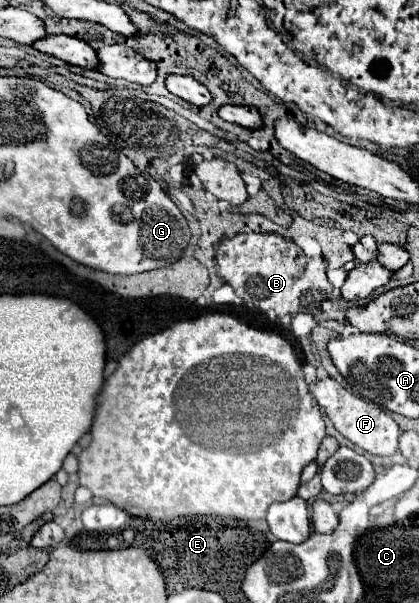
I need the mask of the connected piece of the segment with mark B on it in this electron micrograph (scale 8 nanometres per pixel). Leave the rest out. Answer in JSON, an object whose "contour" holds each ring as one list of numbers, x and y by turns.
{"contour":[[237,234,219,242,215,256,219,276,235,288,247,306,263,312,273,310,277,316,309,312,317,314,325,300,333,298,333,286,325,274,325,260,307,256,293,240,279,234]]}

